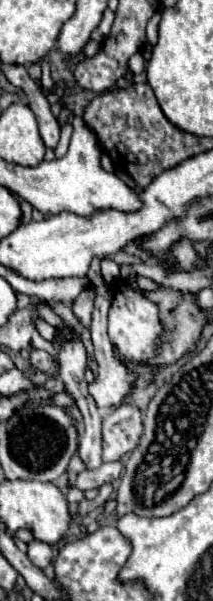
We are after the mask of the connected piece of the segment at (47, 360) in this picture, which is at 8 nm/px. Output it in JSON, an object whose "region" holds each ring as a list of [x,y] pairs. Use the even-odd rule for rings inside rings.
{"region":[[[33,350],[33,352],[31,352],[31,364],[33,364],[35,370],[39,370],[39,372],[43,372],[43,374],[49,374],[49,376],[59,372],[57,360],[55,360],[53,356],[49,356],[47,352],[43,352],[43,350]]]}

